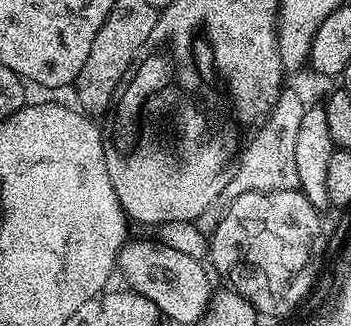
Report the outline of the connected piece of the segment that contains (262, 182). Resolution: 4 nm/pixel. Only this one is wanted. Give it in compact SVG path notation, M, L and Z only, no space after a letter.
M290 86L283 87L278 93L278 100L274 104L269 116L265 117L257 125L254 137L249 137L248 143L241 149L240 157L236 162L234 175L230 177L225 195L235 198L245 192L274 192L288 191L298 188L298 179L296 178L296 137L300 131L300 122L304 119L308 104L302 101L302 96L296 89Z

